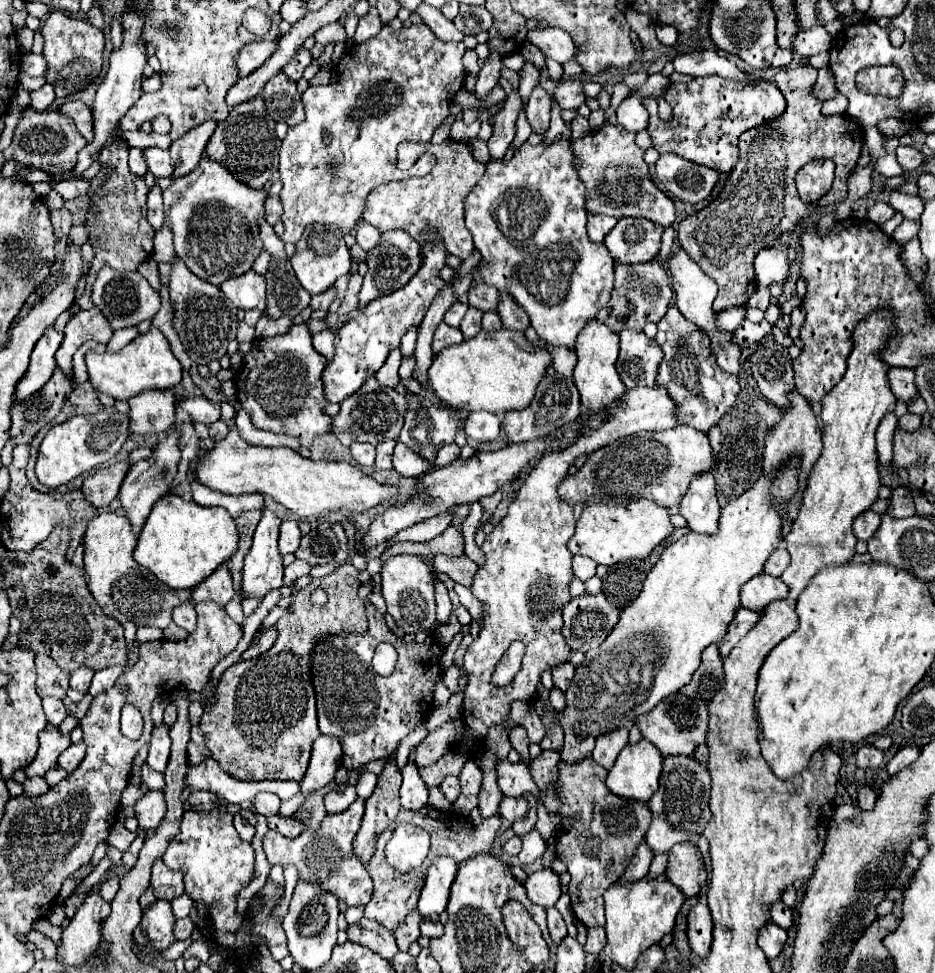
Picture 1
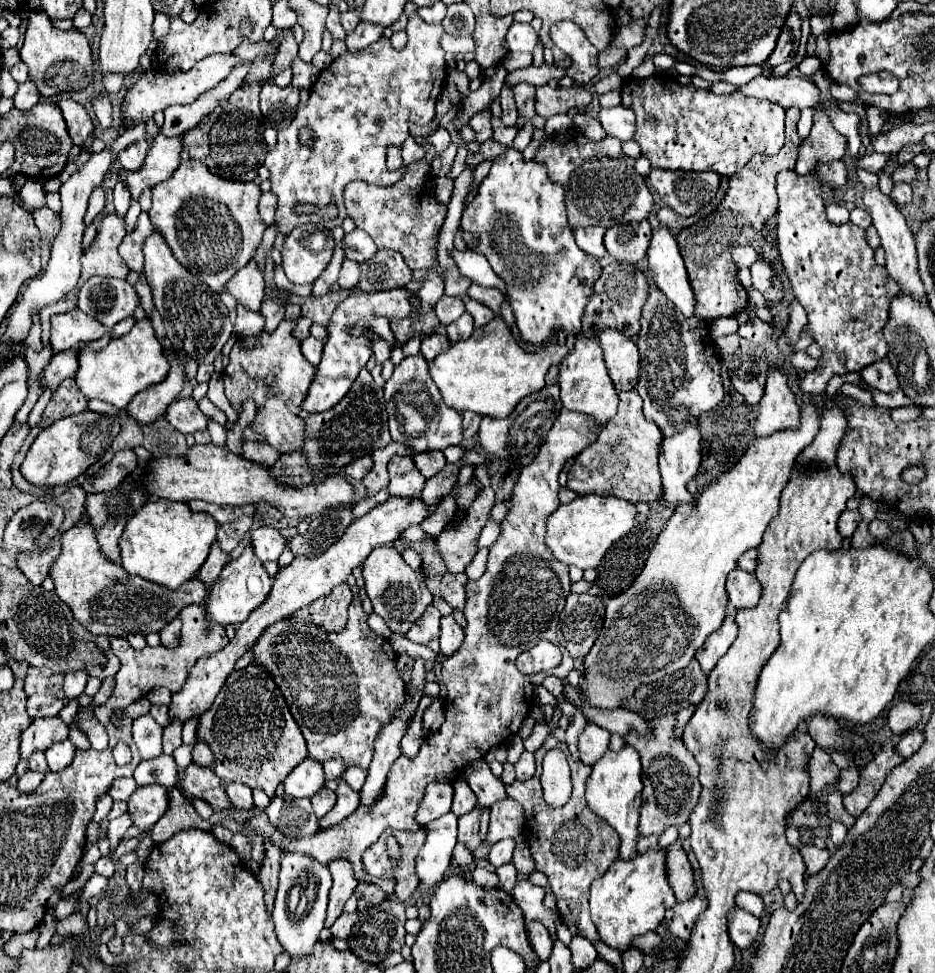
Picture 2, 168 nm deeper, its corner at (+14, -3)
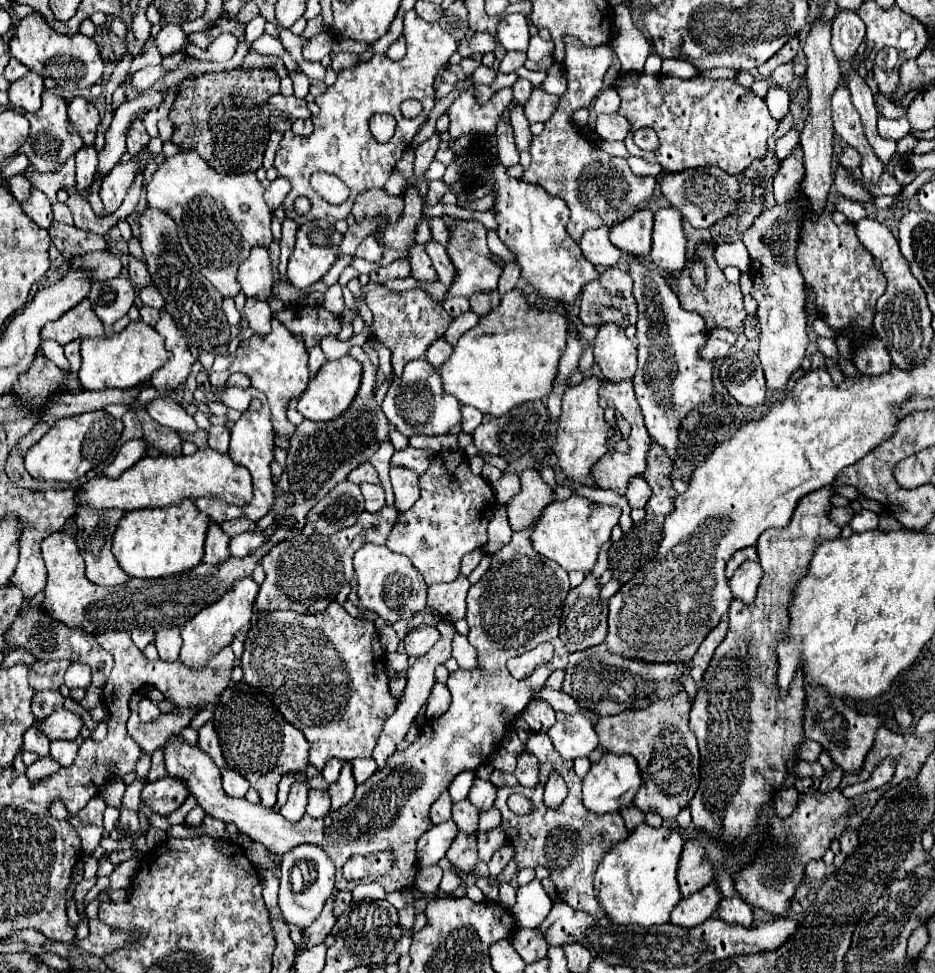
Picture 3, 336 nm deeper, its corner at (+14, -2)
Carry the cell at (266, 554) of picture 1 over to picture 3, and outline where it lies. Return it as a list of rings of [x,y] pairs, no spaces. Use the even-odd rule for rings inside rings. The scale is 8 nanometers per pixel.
[[[240,578],[234,588],[224,594],[218,602],[210,604],[208,608],[200,610],[190,622],[186,622],[180,630],[182,636],[182,650],[180,650],[180,662],[186,664],[190,670],[200,670],[208,664],[212,656],[216,656],[224,646],[232,644],[234,636],[252,624],[254,618],[254,598],[258,594],[258,584],[252,578]]]

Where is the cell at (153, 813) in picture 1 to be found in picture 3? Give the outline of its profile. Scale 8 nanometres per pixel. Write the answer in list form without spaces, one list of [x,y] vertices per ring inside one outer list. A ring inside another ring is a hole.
[[[164,776],[156,782],[146,782],[142,790],[142,802],[152,808],[152,812],[168,816],[182,806],[188,794],[190,792],[186,790],[186,786],[182,786],[182,782],[178,782],[178,778]]]

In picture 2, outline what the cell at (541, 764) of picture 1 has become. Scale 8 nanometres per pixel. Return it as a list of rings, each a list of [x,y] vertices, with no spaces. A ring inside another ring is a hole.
[[[524,751],[522,755],[520,755],[520,759],[514,763],[514,767],[516,767],[516,779],[518,781],[524,781],[524,779],[530,779],[532,775],[534,775],[534,753],[528,753],[528,751]]]

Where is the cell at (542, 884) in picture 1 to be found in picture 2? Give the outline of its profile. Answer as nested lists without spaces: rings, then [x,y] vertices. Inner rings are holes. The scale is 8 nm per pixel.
[[[524,879],[514,887],[512,897],[514,897],[516,905],[522,909],[526,921],[540,921],[549,928],[550,933],[556,933],[555,921],[558,918],[558,913],[552,909],[547,909],[546,912],[546,909],[542,907],[542,899],[544,899],[542,887],[532,885],[528,879]]]

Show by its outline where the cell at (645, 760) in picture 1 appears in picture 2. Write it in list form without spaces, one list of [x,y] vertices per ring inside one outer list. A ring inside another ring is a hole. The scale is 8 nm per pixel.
[[[626,745],[620,751],[608,751],[594,767],[592,775],[586,781],[586,801],[588,807],[608,821],[622,839],[620,857],[624,861],[636,857],[636,841],[638,841],[638,817],[640,817],[640,801],[642,801],[642,765],[640,755],[634,747]]]

